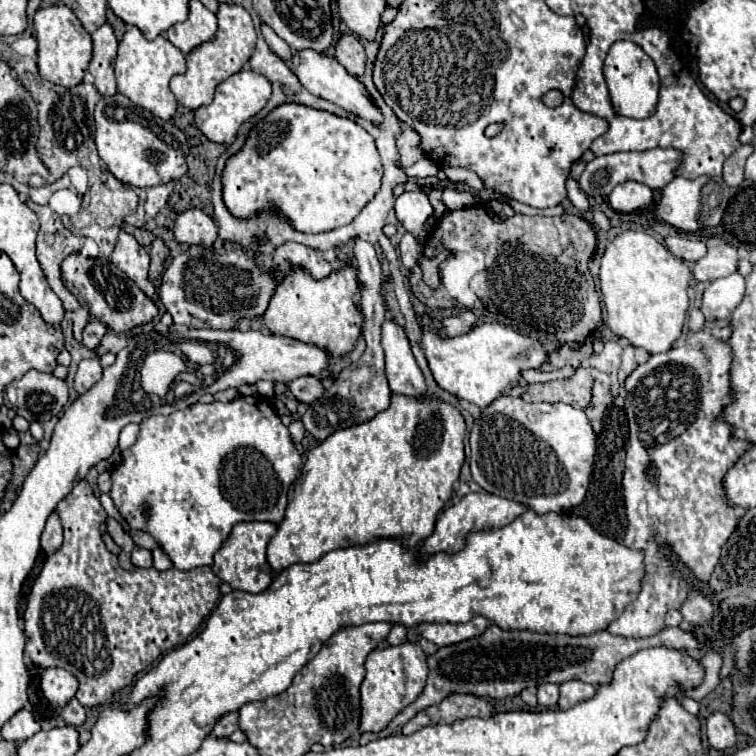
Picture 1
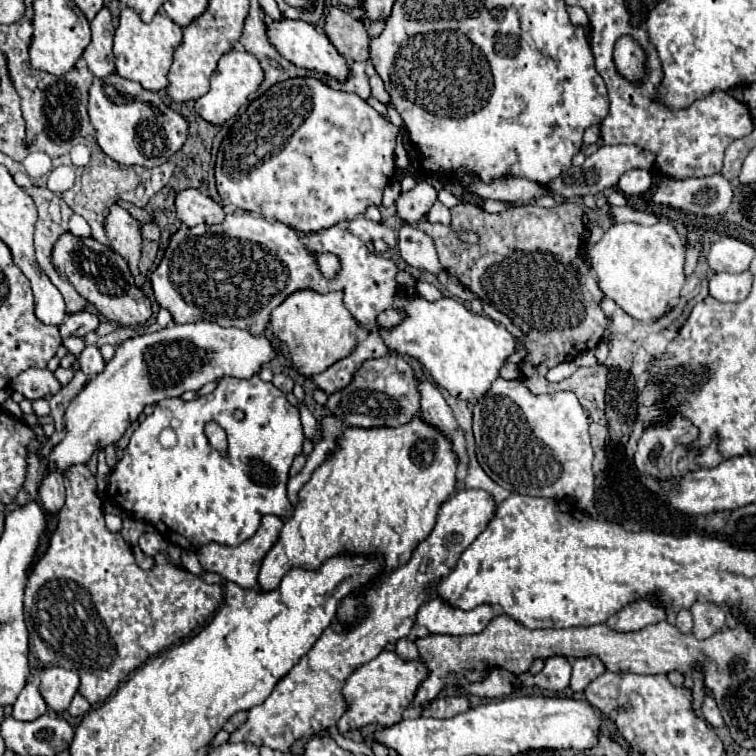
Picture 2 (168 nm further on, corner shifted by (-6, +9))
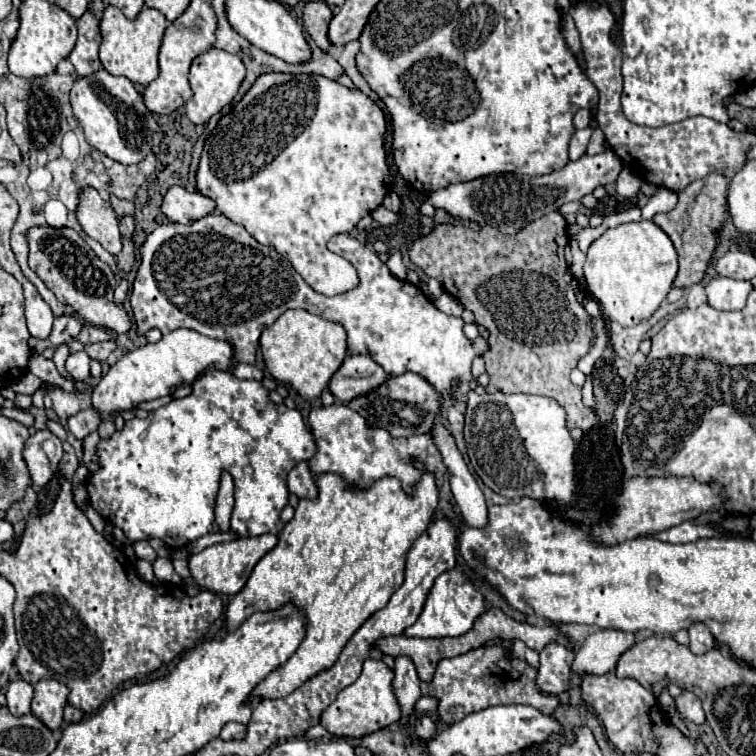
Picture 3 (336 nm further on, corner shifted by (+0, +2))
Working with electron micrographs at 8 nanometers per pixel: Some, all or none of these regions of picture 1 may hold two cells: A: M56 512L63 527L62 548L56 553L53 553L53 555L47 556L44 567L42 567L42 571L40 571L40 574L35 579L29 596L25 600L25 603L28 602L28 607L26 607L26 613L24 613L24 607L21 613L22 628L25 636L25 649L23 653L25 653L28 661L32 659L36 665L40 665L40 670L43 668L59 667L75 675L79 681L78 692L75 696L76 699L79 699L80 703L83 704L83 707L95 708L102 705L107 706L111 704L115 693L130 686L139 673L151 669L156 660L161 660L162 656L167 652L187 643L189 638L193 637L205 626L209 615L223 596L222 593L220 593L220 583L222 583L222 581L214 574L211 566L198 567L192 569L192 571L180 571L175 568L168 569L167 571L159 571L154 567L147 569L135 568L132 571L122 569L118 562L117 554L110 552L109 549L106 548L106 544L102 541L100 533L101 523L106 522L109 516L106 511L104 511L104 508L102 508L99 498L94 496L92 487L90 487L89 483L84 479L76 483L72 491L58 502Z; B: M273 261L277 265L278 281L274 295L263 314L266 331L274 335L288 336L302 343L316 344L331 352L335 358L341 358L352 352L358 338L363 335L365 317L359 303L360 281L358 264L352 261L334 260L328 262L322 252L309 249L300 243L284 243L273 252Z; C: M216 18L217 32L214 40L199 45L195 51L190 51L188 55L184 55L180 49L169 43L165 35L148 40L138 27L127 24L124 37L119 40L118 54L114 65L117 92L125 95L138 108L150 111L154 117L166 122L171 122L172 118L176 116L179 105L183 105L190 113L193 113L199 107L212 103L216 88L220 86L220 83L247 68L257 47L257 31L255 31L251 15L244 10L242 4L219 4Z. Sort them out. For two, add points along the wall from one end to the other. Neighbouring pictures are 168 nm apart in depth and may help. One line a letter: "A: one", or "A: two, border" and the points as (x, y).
A: one
B: two, border (343, 262), (340, 268), (321, 278), (316, 278), (299, 267), (292, 268), (280, 277)
C: two, border (186, 55), (185, 71), (181, 74), (176, 74), (168, 84), (169, 90), (179, 104)

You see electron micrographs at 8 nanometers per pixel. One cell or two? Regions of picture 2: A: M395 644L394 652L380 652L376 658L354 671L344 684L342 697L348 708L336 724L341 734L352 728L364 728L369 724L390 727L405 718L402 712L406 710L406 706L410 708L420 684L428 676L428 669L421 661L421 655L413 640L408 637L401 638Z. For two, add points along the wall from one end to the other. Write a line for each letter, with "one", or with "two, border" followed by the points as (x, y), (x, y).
A: two, border (395, 651), (406, 661), (420, 661)

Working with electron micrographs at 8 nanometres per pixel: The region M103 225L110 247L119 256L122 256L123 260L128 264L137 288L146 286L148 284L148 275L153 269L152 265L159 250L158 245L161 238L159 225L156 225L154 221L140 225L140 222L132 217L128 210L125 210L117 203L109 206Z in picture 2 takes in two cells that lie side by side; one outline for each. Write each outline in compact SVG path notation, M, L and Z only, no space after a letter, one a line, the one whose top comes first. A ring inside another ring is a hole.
M114 203L109 206L103 225L110 247L128 264L137 288L146 286L148 276L141 275L138 268L142 249L140 222L128 210Z
M150 221L140 226L140 232L142 236L142 249L138 268L141 275L148 276L153 269L152 265L159 250L158 245L160 244L161 231L159 225L156 225L154 221Z

